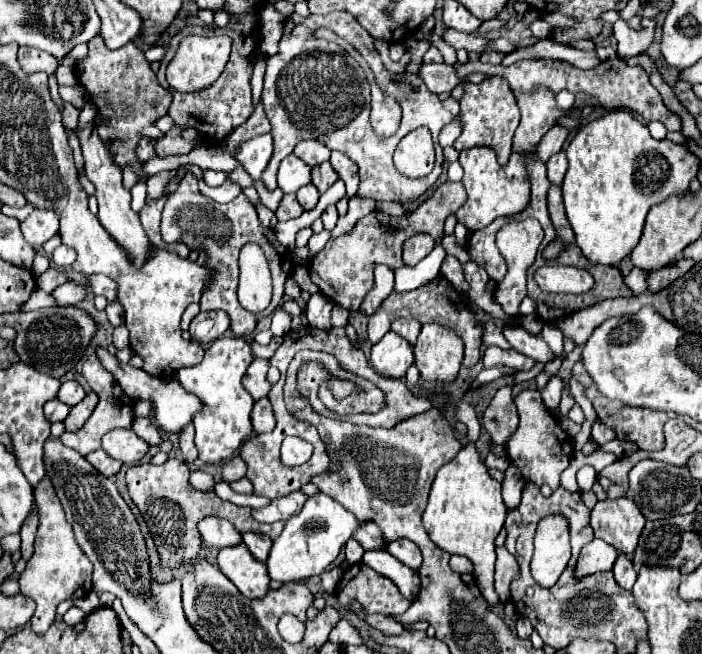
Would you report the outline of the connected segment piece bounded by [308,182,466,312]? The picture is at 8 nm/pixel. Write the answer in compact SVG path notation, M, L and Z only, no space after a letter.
M444 182L440 184L430 198L426 198L416 210L404 216L390 216L382 210L374 210L368 216L360 218L352 232L342 234L340 238L328 240L326 246L314 256L310 264L310 278L320 286L322 294L328 296L338 306L356 312L364 302L366 294L374 288L374 268L376 264L388 264L392 270L404 266L402 246L414 234L428 234L434 240L442 238L442 226L446 216L460 210L466 202L466 188L462 182Z

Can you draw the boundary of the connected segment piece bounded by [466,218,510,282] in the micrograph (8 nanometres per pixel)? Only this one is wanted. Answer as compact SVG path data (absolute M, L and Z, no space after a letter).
M496 218L490 226L472 232L472 236L468 240L468 246L466 246L466 250L468 250L468 254L474 262L478 262L480 266L484 262L484 268L494 282L500 282L500 272L506 272L506 262L504 262L502 254L496 248L496 242L494 242L496 232L506 222L510 222L510 220L508 218Z

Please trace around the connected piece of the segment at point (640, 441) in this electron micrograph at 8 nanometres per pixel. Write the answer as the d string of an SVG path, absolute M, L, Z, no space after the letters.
M582 362L574 364L574 372L576 380L584 386L584 396L592 402L594 410L598 412L600 422L604 422L606 426L614 428L620 440L630 440L634 444L638 444L638 448L642 450L662 450L664 447L664 434L662 434L662 426L666 424L666 420L670 420L674 414L672 412L656 412L656 410L648 410L648 408L630 408L624 406L622 402L610 402L606 400L594 386L594 382L590 380L590 376L586 374L586 370L582 368Z

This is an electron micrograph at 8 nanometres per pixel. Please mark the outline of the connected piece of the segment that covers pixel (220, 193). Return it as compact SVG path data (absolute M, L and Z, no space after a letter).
M203 178L198 179L198 187L200 192L210 199L220 204L231 202L241 192L241 188L237 183L233 183L228 178L218 187L210 188Z

